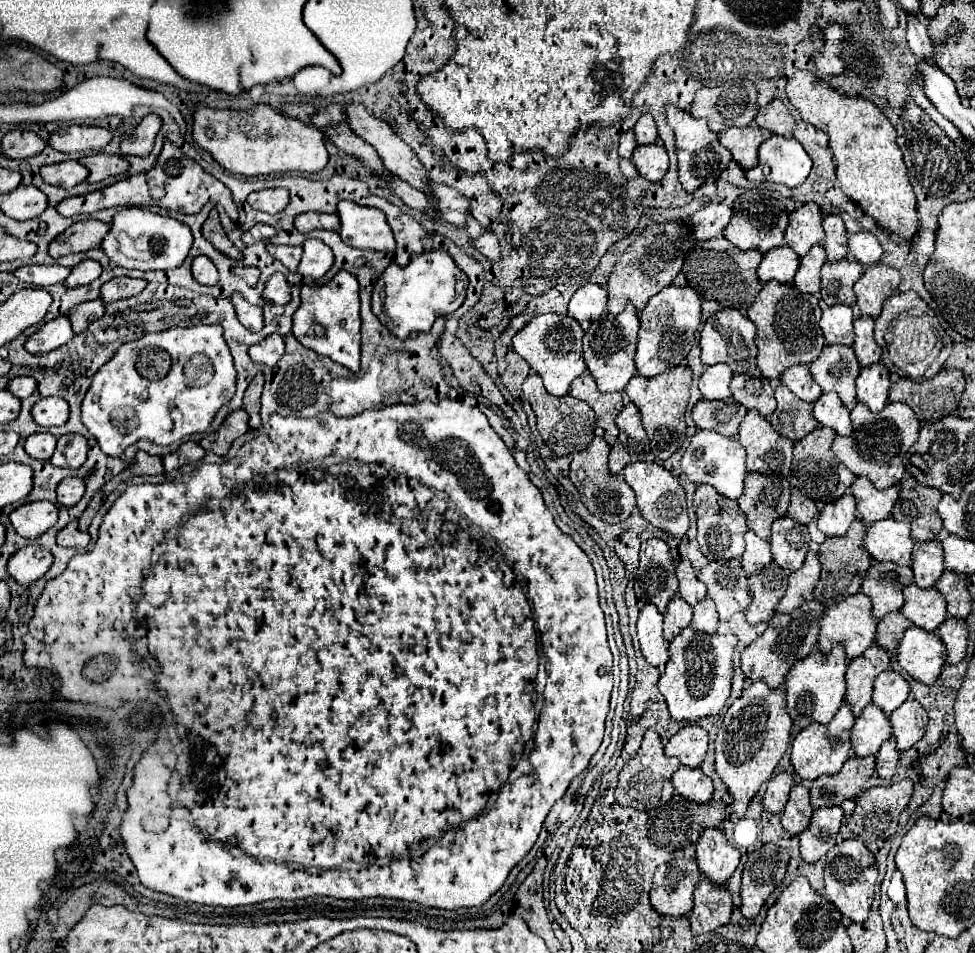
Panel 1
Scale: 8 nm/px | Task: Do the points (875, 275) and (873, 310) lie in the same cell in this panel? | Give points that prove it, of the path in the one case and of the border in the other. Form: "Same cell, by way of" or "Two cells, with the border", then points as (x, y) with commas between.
Same cell, by way of (879, 293)

